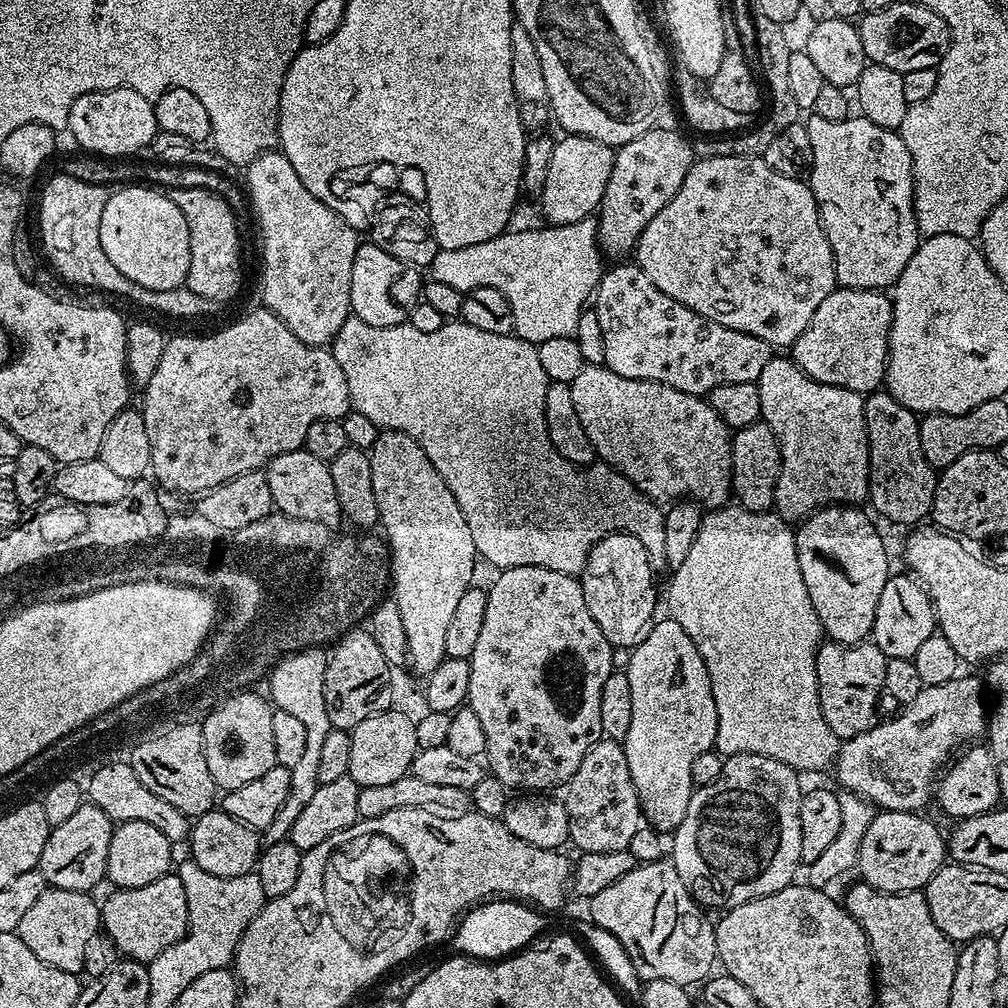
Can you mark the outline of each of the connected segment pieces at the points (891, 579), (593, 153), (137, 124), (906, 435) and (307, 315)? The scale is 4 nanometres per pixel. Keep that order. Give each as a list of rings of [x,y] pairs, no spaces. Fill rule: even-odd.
[[[889,575],[886,586],[882,586],[882,598],[878,598],[878,614],[874,614],[871,643],[882,650],[889,660],[894,658],[912,659],[912,656],[936,631],[936,615],[932,609],[932,600],[919,580],[911,575]]]
[[[561,135],[561,140],[554,143],[554,155],[550,157],[550,167],[546,174],[546,186],[542,186],[538,197],[540,208],[549,225],[573,224],[579,220],[587,220],[599,209],[602,202],[602,194],[606,190],[606,182],[610,182],[610,170],[614,166],[616,153],[613,145],[603,144],[594,138],[585,136]]]
[[[115,88],[114,90],[102,90],[101,92],[91,92],[82,94],[70,106],[68,115],[67,131],[72,132],[72,136],[81,144],[83,151],[88,154],[95,154],[105,158],[132,158],[149,147],[152,139],[157,134],[156,109],[153,101],[142,98],[138,90],[133,88]]]
[[[886,390],[869,392],[864,396],[864,413],[868,427],[868,495],[871,511],[896,524],[916,526],[929,519],[934,502],[937,469],[926,462],[922,442],[918,442],[920,421],[917,413],[902,406]]]
[[[273,150],[258,154],[258,158],[254,158],[246,166],[246,172],[248,172],[246,196],[250,201],[250,208],[252,204],[253,214],[256,215],[256,224],[260,227],[260,256],[264,259],[264,277],[260,280],[260,288],[264,291],[263,307],[272,312],[298,338],[302,338],[302,342],[317,346],[331,345],[333,338],[338,334],[338,330],[342,330],[342,326],[348,320],[348,317],[352,315],[352,307],[350,306],[350,270],[354,270],[354,254],[358,243],[355,232],[357,229],[345,222],[336,208],[326,206],[323,200],[314,198],[314,194],[310,194],[310,190],[306,190],[306,186],[302,186],[302,178],[298,178],[298,174],[294,174],[294,166],[290,166],[290,162],[284,157],[283,152]]]

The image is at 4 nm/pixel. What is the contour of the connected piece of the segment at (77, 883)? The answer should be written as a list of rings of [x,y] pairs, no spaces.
[[[85,802],[78,806],[74,815],[61,824],[55,825],[48,833],[46,850],[42,850],[39,871],[44,875],[45,885],[62,890],[78,890],[91,893],[99,880],[105,879],[108,871],[110,838],[114,821],[98,806]]]

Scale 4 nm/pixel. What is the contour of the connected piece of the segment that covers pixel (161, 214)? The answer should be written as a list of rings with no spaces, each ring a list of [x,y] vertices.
[[[120,186],[109,195],[106,210],[102,210],[100,245],[106,258],[130,282],[138,282],[146,290],[174,290],[187,281],[190,270],[186,218],[174,206],[171,195],[152,186],[136,187],[140,186]]]

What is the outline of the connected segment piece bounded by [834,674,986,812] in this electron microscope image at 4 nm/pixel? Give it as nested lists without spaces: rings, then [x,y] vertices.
[[[957,675],[950,682],[925,686],[914,702],[903,705],[893,720],[881,719],[866,734],[843,741],[834,761],[834,773],[841,789],[861,796],[869,804],[886,812],[920,812],[927,800],[934,796],[934,785],[946,765],[963,749],[985,735],[985,689],[972,676]]]

